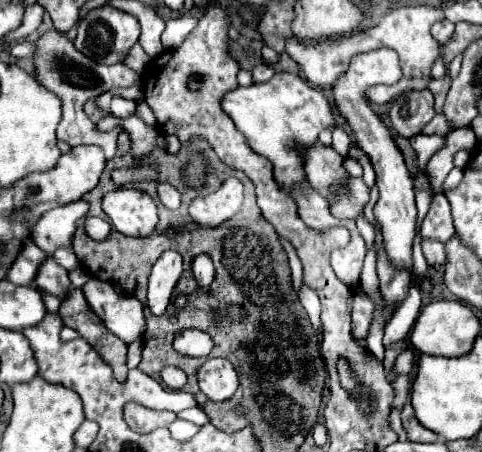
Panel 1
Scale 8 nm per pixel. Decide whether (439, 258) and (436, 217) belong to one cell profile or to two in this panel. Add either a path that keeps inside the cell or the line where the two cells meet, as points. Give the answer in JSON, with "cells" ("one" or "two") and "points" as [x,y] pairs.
{"cells":"two","points":[[422,239],[437,240],[437,242],[441,242],[441,244],[445,245]]}

